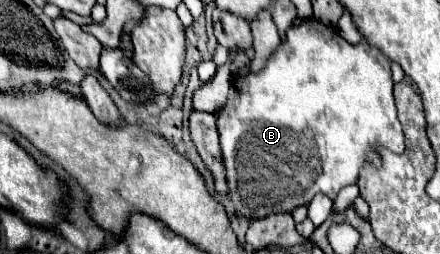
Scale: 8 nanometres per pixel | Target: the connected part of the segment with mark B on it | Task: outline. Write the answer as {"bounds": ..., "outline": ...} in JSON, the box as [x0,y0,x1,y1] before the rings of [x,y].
{"bounds":[216,18,404,220],"outline":[[[314,18],[304,20],[300,26],[290,26],[286,30],[286,38],[272,52],[272,56],[268,58],[266,66],[260,72],[248,72],[246,76],[236,76],[232,80],[228,102],[216,114],[216,126],[218,126],[218,134],[220,134],[220,150],[222,150],[224,170],[226,170],[228,194],[232,198],[236,216],[248,218],[248,220],[260,220],[260,218],[266,218],[272,214],[292,214],[294,208],[310,204],[316,194],[324,194],[330,200],[334,200],[344,186],[358,182],[360,170],[366,164],[382,168],[382,158],[378,152],[380,148],[390,150],[394,154],[402,154],[404,152],[404,132],[402,132],[402,126],[398,120],[392,86],[394,86],[394,82],[390,76],[390,62],[382,54],[378,54],[378,50],[374,50],[366,40],[360,40],[356,46],[352,46],[342,36],[338,36],[338,32],[332,26],[326,26]]]}

